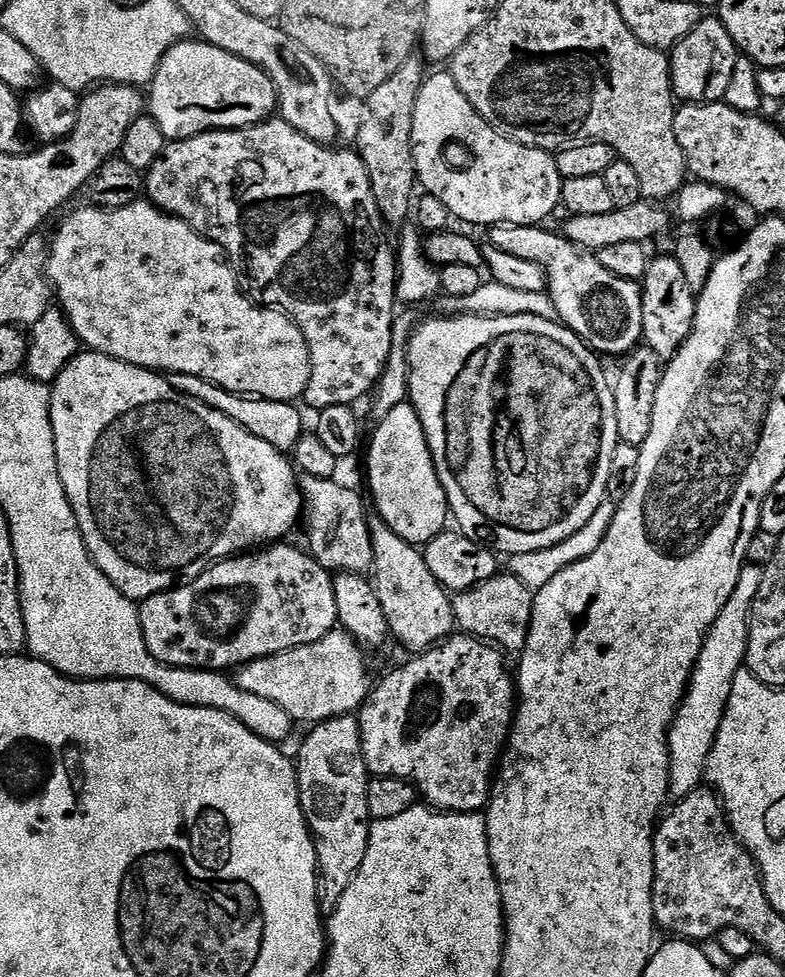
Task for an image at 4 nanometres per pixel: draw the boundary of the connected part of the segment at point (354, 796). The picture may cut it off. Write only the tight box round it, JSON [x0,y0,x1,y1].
[294,715,372,914]

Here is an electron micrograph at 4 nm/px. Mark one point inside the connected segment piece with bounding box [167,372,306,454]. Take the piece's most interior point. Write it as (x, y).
(276, 421)

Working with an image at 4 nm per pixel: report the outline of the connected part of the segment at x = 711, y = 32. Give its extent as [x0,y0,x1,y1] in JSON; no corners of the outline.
[670,19,737,104]

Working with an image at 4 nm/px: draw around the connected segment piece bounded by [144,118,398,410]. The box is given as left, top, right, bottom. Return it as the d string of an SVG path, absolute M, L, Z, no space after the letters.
M269 118L263 124L254 124L251 128L226 128L223 132L203 132L185 140L173 140L167 145L164 153L151 165L144 176L144 190L147 199L169 216L185 220L200 236L213 240L220 247L221 253L230 261L233 269L243 277L242 284L247 295L261 305L275 308L289 316L300 328L302 338L306 338L306 346L310 354L310 382L306 386L302 400L312 410L326 406L355 405L364 395L371 393L380 381L380 376L387 366L387 358L391 350L391 328L398 311L396 299L396 273L398 261L396 248L388 241L386 225L378 210L378 202L374 202L374 190L370 186L370 174L366 174L366 166L360 153L355 150L339 152L339 147L325 146L298 134L294 126L290 126L282 118Z

